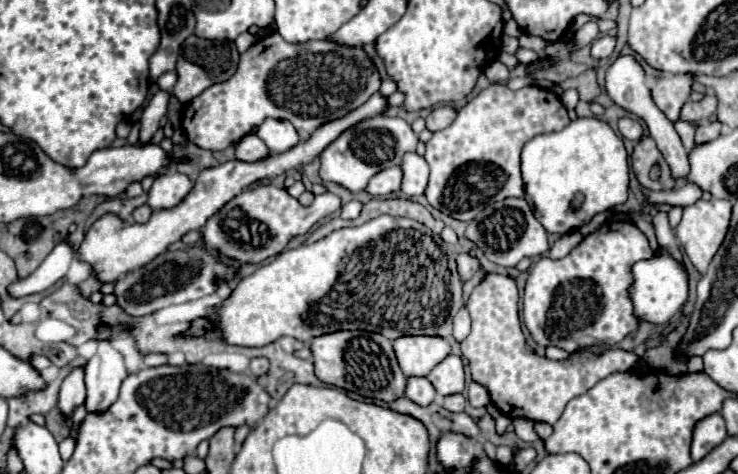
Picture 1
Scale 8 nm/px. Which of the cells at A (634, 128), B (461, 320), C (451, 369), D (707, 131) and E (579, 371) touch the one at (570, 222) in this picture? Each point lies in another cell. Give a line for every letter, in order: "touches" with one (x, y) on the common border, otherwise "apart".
A: touches (621, 137)
B: apart
C: apart
D: apart
E: apart

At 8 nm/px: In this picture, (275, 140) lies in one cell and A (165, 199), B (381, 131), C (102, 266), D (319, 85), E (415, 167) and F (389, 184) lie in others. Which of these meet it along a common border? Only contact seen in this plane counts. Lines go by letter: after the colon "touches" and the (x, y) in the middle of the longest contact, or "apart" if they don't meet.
A: apart
B: apart
C: touches (287, 149)
D: touches (281, 119)
E: apart
F: apart

